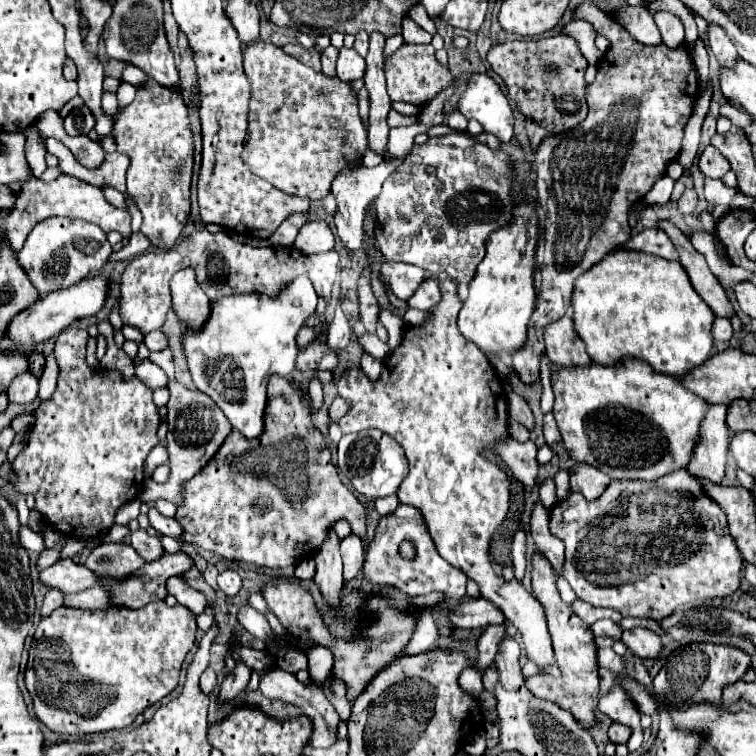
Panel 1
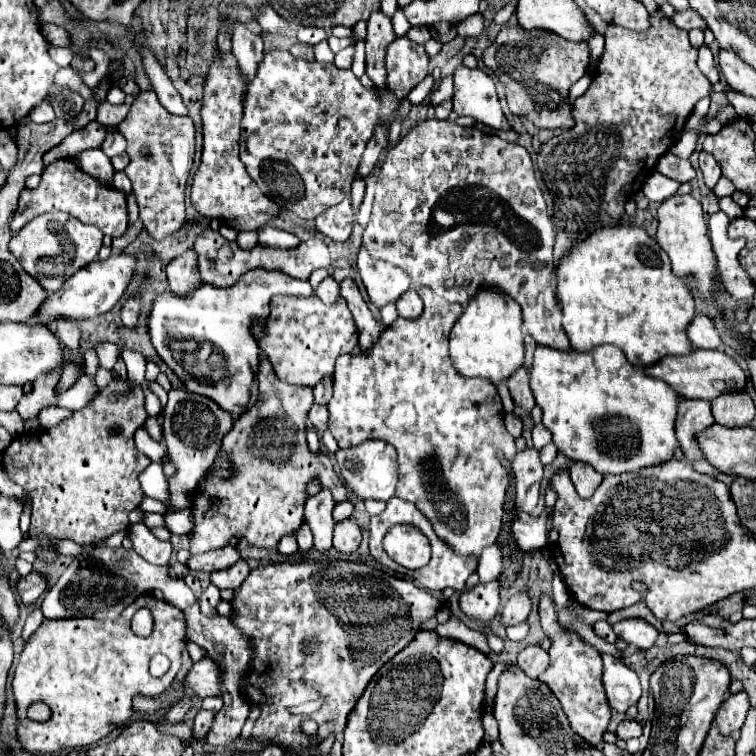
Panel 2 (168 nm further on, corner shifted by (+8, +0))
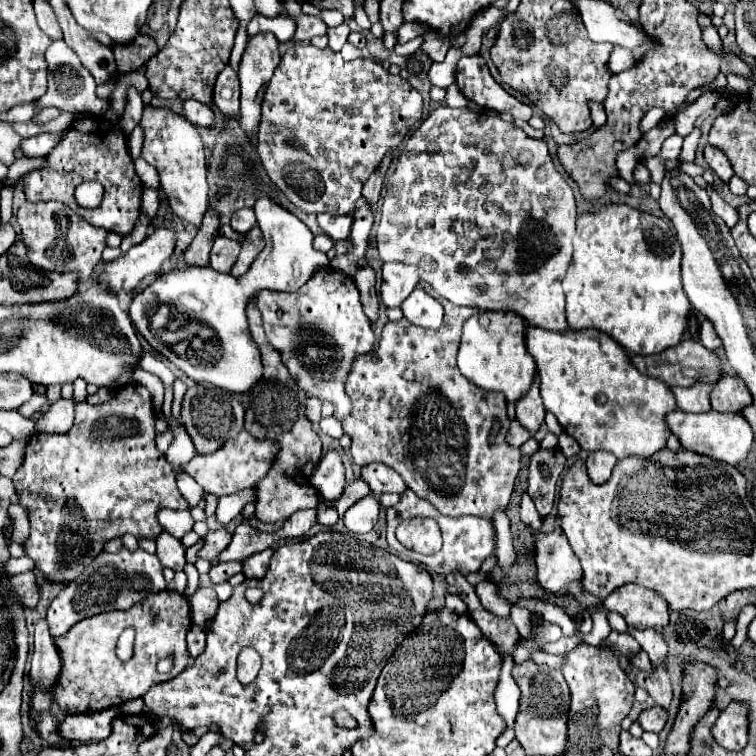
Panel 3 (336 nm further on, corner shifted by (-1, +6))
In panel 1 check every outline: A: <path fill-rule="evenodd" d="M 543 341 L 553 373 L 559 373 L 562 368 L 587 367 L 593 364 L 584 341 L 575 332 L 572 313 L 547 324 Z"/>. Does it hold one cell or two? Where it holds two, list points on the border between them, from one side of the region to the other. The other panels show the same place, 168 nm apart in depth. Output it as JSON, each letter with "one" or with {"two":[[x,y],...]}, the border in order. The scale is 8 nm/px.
{"A":"one"}

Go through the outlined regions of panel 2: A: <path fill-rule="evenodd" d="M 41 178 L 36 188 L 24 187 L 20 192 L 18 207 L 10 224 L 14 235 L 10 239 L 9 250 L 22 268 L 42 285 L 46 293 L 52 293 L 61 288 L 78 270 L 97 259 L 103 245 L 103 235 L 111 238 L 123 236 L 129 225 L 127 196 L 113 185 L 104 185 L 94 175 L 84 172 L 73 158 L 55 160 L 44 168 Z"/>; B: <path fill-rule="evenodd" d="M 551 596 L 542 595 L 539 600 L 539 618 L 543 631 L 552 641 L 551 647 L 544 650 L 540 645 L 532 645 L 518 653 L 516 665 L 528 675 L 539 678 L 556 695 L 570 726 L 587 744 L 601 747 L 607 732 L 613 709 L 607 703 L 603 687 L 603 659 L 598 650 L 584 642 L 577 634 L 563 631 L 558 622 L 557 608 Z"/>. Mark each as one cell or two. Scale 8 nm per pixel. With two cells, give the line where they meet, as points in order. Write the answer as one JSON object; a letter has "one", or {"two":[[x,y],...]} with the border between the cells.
{"A":{"two":[[14,234],[40,213],[57,210],[65,211],[83,223],[96,226],[103,234]]},"B":{"two":[[547,650],[549,662],[539,677]]}}

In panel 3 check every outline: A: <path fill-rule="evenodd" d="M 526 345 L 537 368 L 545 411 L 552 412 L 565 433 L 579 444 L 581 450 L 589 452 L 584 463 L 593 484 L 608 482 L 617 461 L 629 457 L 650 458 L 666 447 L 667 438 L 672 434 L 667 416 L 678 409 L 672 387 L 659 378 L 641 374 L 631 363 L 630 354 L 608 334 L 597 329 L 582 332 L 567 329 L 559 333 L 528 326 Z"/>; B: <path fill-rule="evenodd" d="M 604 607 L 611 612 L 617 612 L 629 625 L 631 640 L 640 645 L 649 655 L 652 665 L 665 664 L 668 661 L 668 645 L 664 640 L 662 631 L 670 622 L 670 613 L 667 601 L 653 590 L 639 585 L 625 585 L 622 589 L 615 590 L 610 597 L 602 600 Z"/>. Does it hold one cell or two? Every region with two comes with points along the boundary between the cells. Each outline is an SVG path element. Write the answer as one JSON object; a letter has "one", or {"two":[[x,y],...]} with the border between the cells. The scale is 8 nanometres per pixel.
{"A":{"two":[[589,453],[591,451],[604,450],[610,452],[617,460]]},"B":{"two":[[629,627],[657,629],[661,633]]}}

